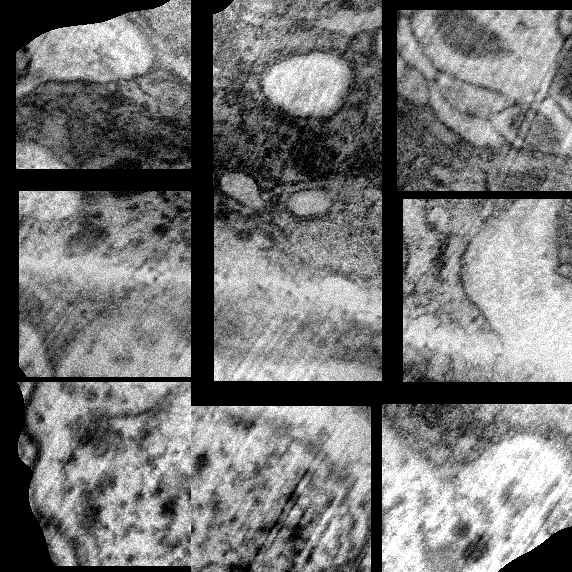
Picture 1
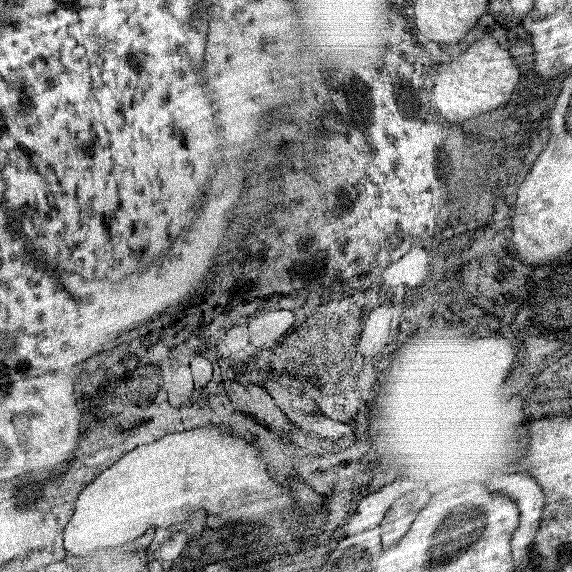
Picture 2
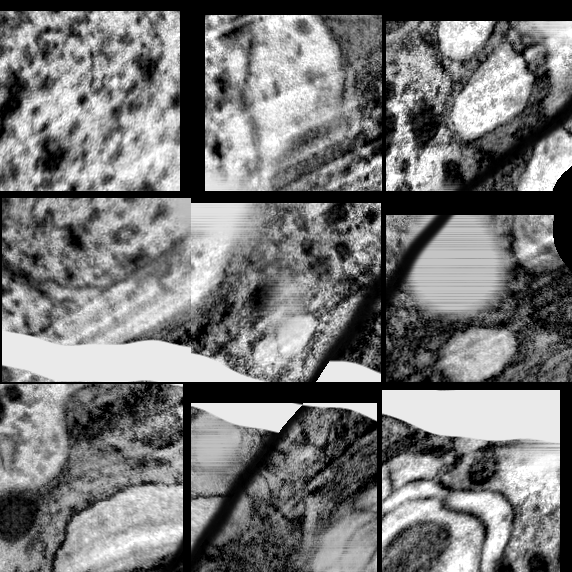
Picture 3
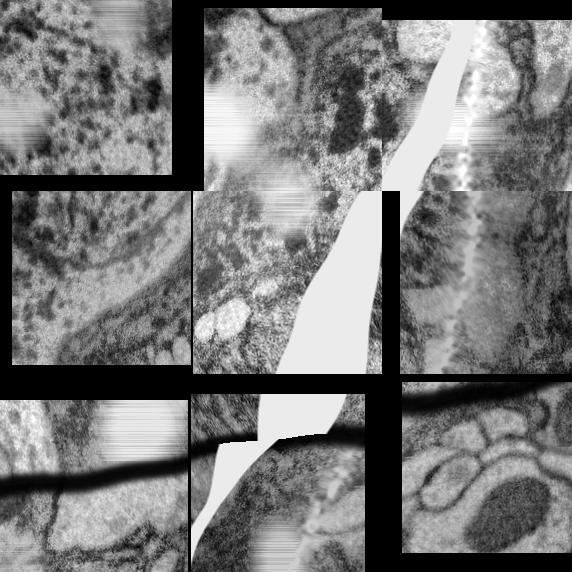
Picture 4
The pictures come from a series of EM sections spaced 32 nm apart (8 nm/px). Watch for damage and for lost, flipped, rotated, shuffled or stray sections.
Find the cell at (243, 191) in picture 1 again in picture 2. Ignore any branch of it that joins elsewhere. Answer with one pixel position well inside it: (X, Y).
(413, 266)

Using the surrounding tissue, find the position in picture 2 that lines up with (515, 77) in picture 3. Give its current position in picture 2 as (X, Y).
(498, 70)

